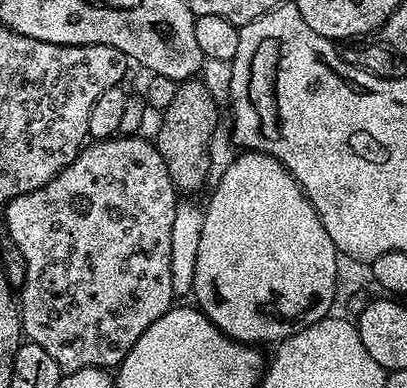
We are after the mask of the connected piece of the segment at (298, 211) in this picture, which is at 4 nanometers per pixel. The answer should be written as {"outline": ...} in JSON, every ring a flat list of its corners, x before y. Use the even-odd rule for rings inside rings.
{"outline":[[242,151,213,188,210,202,204,205,192,292,202,314,233,341,255,347,265,346,265,341,285,341,296,332,299,323,307,329,312,323,324,320,333,310,330,308,338,289,340,254,332,239,328,239,320,215,316,215,298,180,270,154]]}

